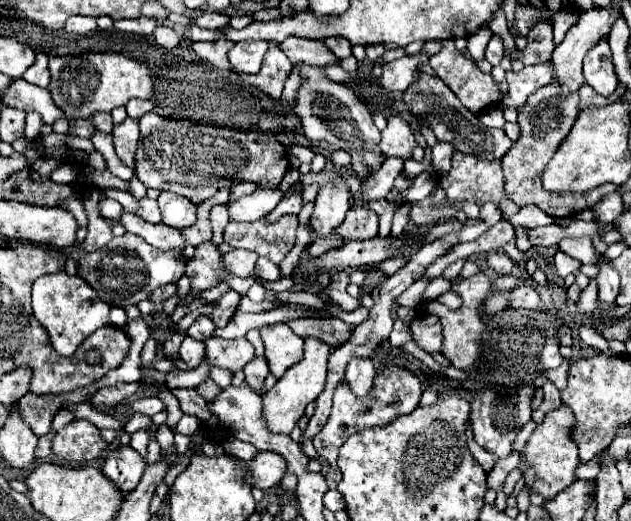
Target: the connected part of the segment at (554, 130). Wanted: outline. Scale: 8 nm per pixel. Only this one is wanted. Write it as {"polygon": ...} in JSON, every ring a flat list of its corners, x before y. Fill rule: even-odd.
{"polygon":[[550,83,546,87,540,87,534,91,526,103,518,109,518,125,520,125,520,137,516,143,512,143,512,149,508,155,502,159,502,171,505,177,505,191,508,191,508,197,518,205,536,205,550,217,574,217,582,209,594,207,598,203,598,193,586,191,586,193,554,193,546,191,542,187,542,173,546,163,552,159,568,131,572,129,576,117,580,113,578,105,578,93,568,93,562,95,560,87,556,83]]}

